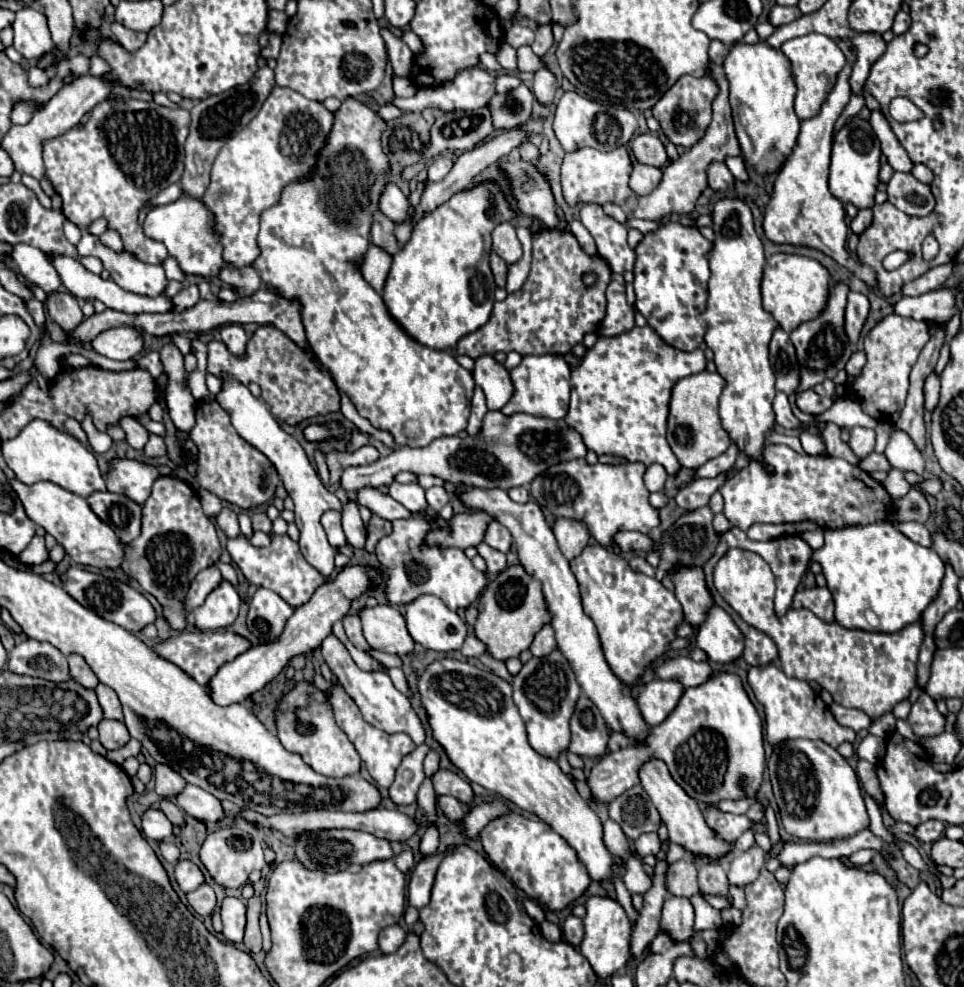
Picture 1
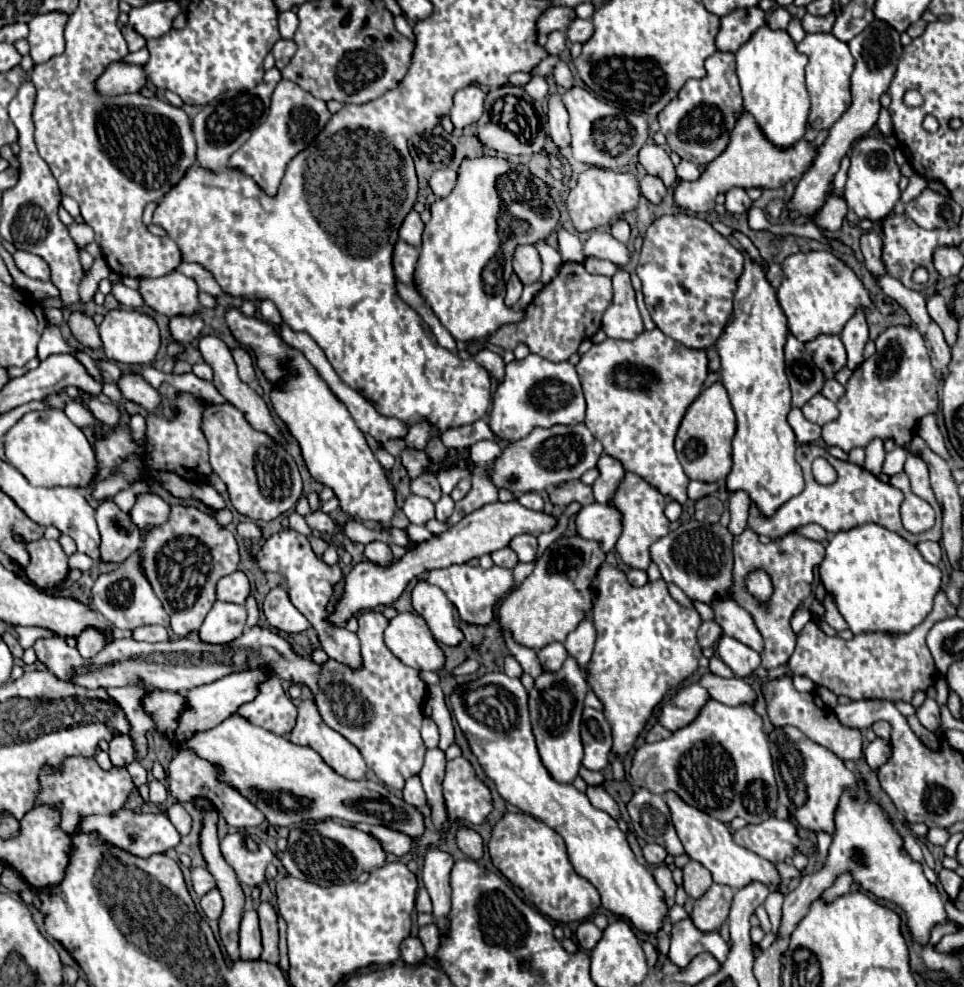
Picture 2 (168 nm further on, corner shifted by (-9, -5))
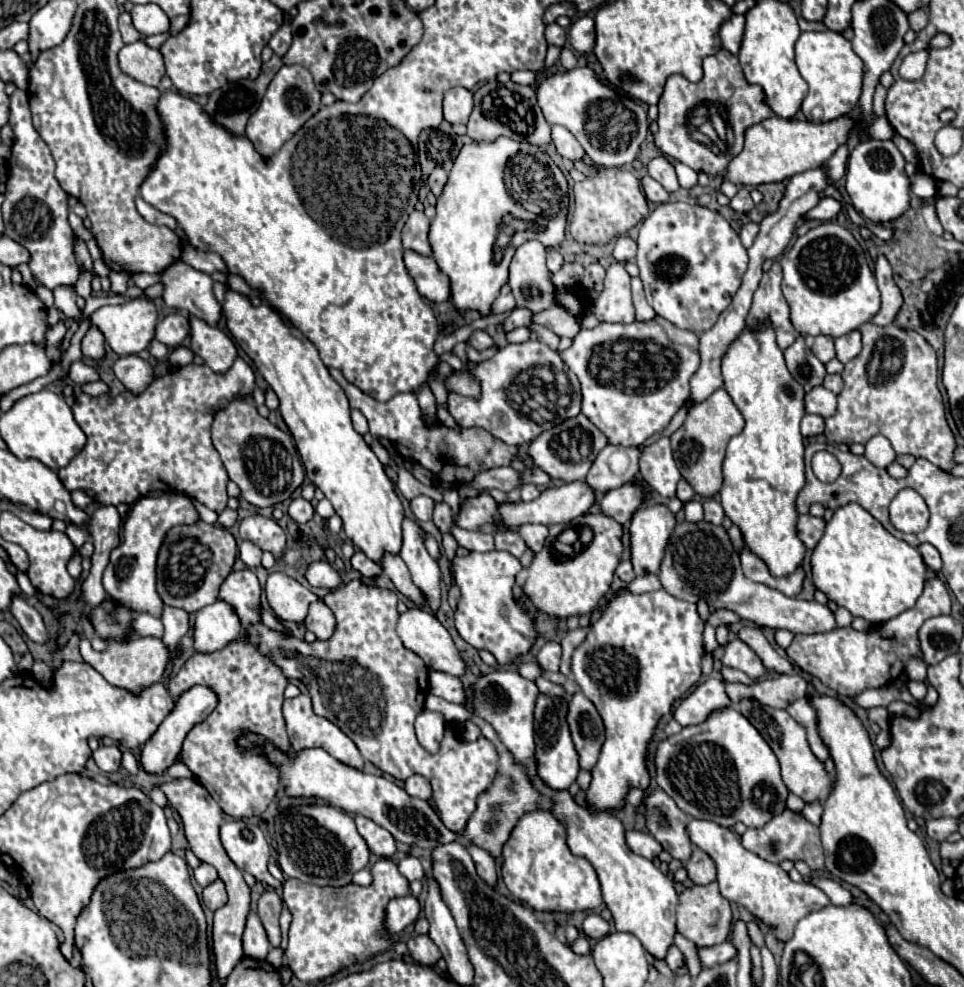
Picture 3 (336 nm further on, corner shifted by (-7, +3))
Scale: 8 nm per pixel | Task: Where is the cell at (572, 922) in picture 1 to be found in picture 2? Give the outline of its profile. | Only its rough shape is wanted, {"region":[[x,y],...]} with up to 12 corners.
{"region":[[584,920],[576,930],[578,946],[590,952],[602,930]]}

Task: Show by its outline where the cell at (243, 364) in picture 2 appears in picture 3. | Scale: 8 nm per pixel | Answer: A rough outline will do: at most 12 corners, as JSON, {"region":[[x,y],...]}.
{"region":[[186,364],[144,394],[80,394],[66,490],[226,508],[214,412],[254,370]]}

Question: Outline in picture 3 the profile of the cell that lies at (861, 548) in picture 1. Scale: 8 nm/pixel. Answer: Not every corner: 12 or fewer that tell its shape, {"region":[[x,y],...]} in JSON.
{"region":[[858,504],[812,550],[828,600],[872,624],[914,608],[928,568]]}

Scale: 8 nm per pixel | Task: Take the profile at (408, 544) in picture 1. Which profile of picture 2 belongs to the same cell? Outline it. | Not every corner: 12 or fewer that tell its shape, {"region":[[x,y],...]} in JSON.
{"region":[[468,564],[428,572],[464,622],[486,626],[512,570]]}

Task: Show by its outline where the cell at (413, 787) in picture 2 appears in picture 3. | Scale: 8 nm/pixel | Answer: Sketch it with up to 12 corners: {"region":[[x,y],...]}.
{"region":[[410,776],[406,792],[420,800],[430,800],[432,790],[426,778]]}

